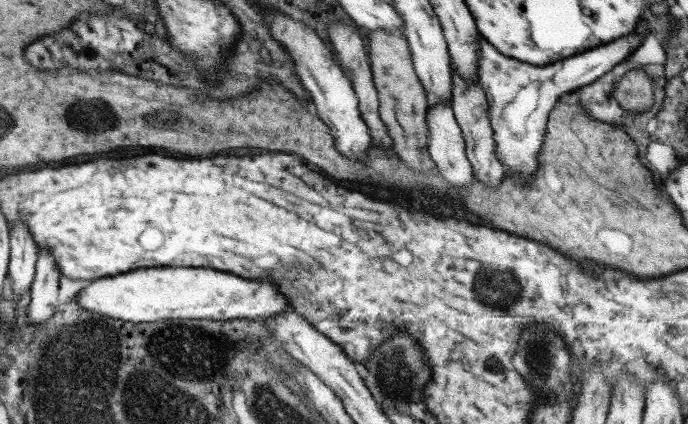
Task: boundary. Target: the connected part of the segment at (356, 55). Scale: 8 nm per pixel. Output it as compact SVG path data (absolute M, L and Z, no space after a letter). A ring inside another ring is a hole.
M333 21L328 28L328 36L330 36L330 42L332 42L332 46L338 52L340 60L342 60L345 74L351 80L356 91L361 117L366 121L370 135L372 135L372 146L386 150L392 149L393 140L390 138L386 125L382 122L379 115L378 93L376 92L376 87L374 87L369 57L366 56L366 49L362 45L364 41L362 41L360 33L356 30L356 25Z

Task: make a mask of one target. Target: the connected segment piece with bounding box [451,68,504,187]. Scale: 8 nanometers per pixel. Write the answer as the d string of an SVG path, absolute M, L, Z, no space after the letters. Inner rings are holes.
M452 68L452 111L465 138L466 156L473 168L473 177L480 179L486 187L496 187L504 179L504 165L496 157L494 129L488 115L488 99L479 81L466 81L456 69Z

